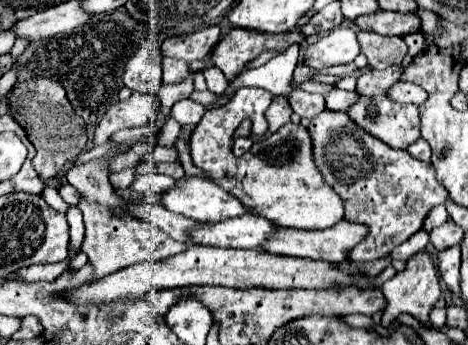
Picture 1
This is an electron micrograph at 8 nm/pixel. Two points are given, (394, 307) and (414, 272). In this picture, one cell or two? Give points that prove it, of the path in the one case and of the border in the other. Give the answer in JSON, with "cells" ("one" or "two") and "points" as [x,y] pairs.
{"cells":"one","points":[[394,305]]}

